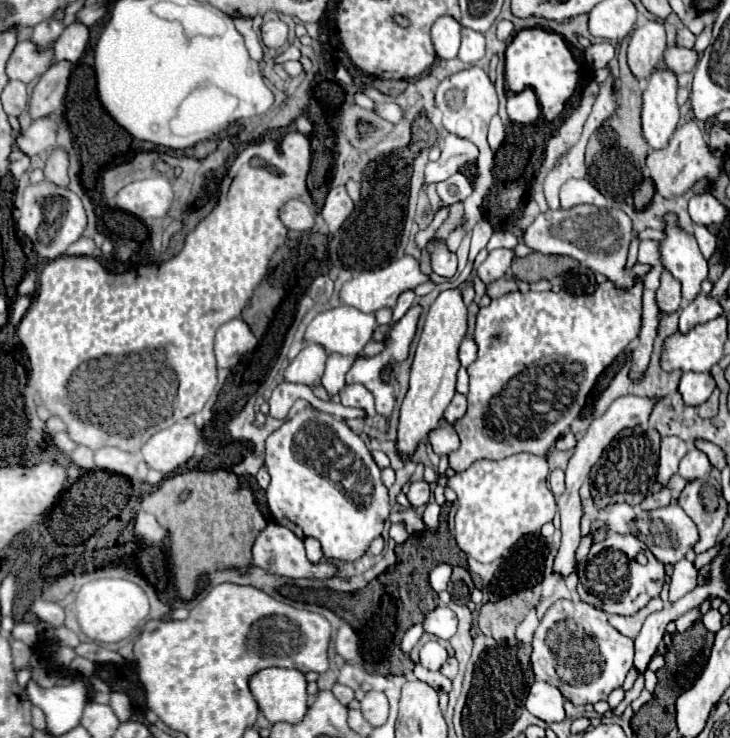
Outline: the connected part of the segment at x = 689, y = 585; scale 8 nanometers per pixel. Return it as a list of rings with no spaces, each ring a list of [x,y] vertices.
[[[682,558],[674,564],[674,572],[670,576],[670,600],[678,600],[680,596],[688,594],[698,584],[698,572],[692,562]]]

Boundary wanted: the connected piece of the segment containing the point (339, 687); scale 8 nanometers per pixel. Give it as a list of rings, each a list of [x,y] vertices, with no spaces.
[[[334,684],[332,694],[334,694],[344,706],[348,706],[348,702],[354,698],[354,690],[348,688],[348,686],[344,686],[344,684]]]

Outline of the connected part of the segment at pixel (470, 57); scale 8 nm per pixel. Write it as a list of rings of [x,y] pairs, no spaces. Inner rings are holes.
[[[462,28],[462,44],[458,58],[466,64],[476,64],[480,58],[484,58],[484,36],[470,28]]]

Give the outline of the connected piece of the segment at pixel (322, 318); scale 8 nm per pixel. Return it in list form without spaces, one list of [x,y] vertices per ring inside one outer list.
[[[338,306],[320,312],[306,328],[304,340],[308,344],[320,344],[326,354],[356,356],[372,340],[372,328],[376,328],[374,314],[356,312],[356,308]]]

